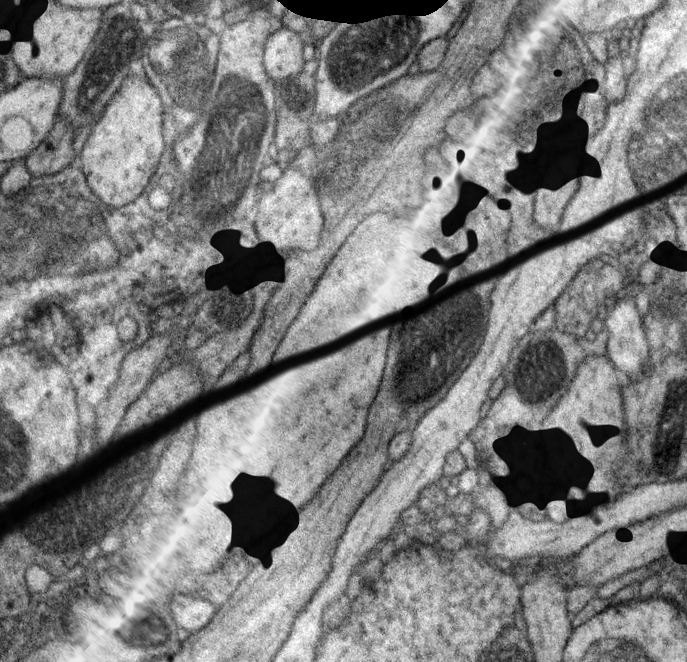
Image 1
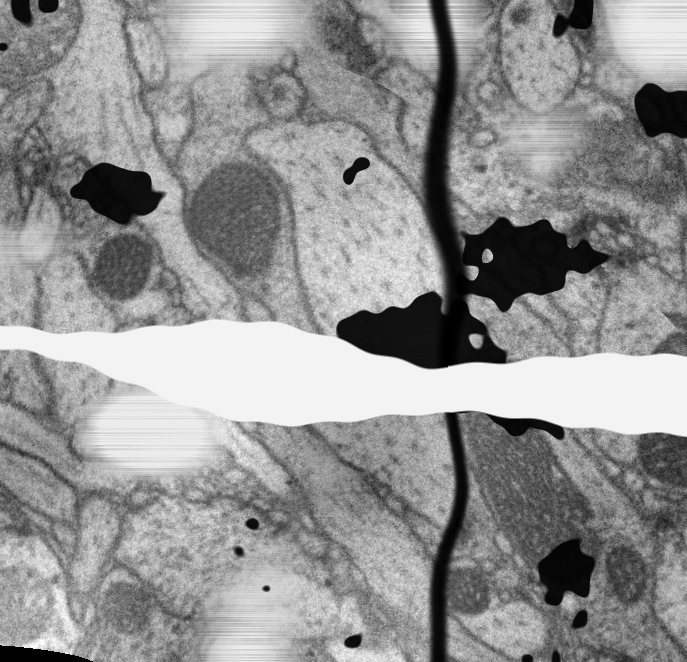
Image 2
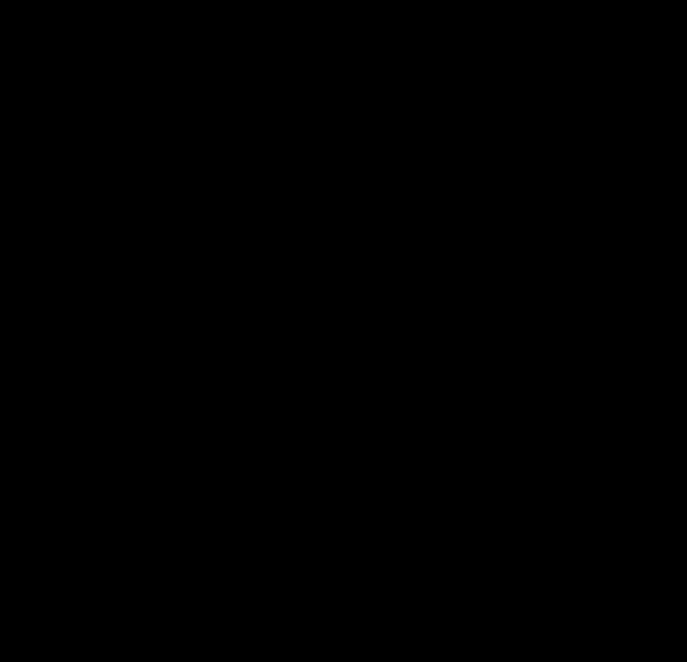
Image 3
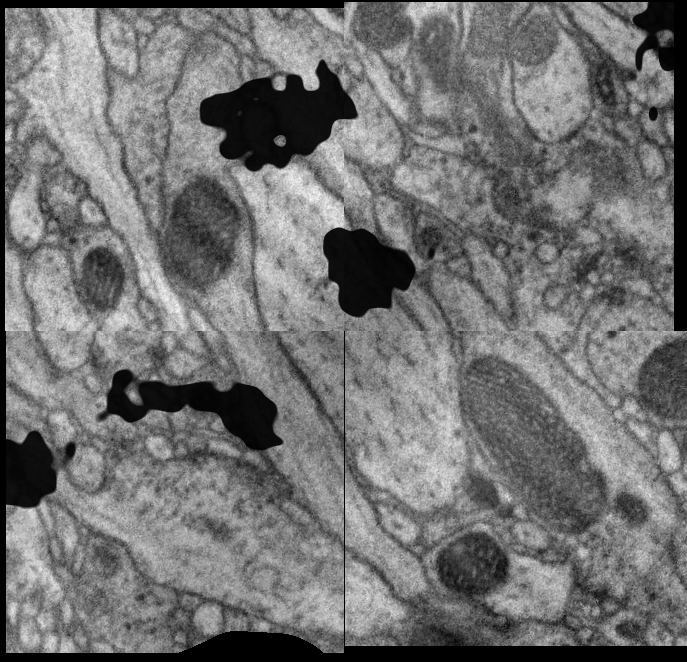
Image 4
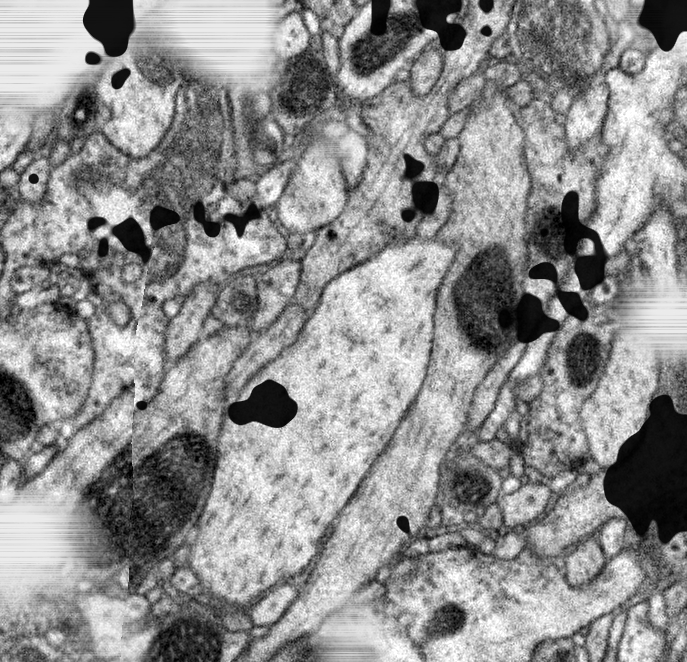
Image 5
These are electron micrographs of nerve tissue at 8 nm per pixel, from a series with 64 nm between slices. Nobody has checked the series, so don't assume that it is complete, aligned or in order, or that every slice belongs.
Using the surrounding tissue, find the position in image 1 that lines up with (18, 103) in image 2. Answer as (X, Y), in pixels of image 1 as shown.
(662, 214)

